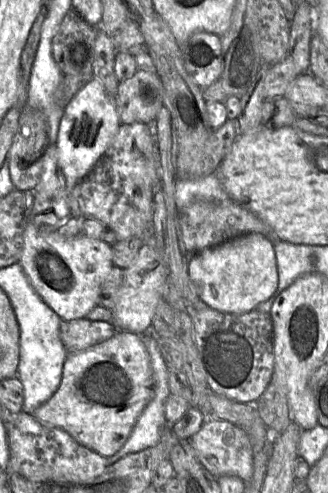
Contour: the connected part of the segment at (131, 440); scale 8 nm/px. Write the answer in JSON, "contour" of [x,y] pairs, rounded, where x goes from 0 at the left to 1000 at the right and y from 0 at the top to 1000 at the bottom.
{"contour":[[[457,675],[436,677],[430,688],[448,708],[470,763],[470,801],[415,854],[375,907],[326,929],[335,943],[393,921],[482,903],[497,872],[515,864],[503,848],[503,817],[518,801],[512,751],[473,682]]]}

